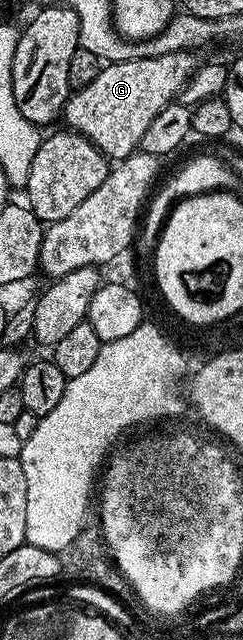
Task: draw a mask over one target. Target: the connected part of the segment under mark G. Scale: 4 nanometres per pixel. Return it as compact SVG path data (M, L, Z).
M173 51L163 55L148 55L144 59L129 59L123 63L106 63L96 81L88 81L88 85L77 88L67 99L64 112L65 126L92 141L92 145L103 151L107 159L127 159L139 150L144 133L147 132L148 125L155 121L156 115L181 96L183 87L189 83L196 70L194 57L194 51Z

